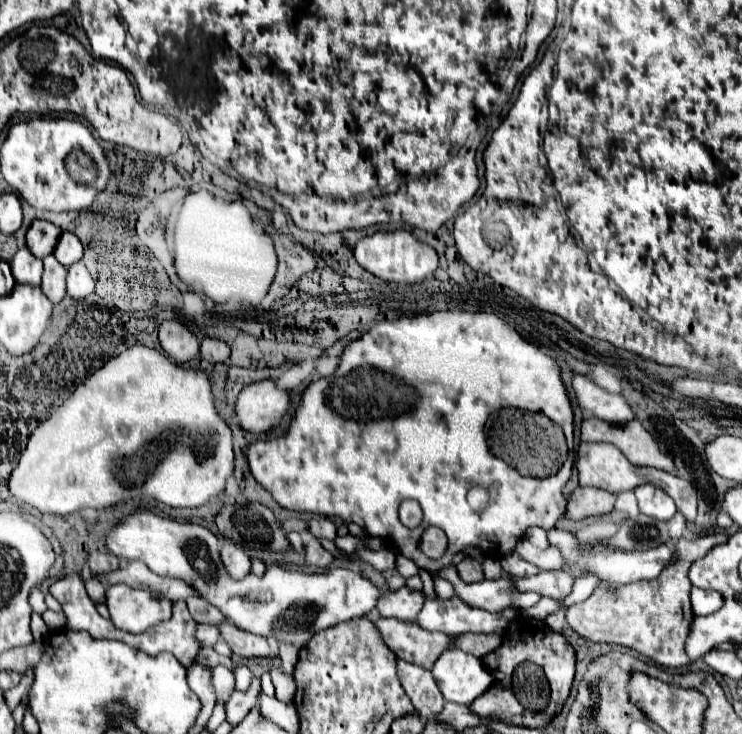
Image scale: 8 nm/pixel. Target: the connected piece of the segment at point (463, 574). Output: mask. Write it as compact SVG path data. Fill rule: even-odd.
M466 558L464 562L460 562L456 566L460 578L464 582L478 582L478 580L484 580L484 570L482 570L482 564L478 560L472 560L472 558Z

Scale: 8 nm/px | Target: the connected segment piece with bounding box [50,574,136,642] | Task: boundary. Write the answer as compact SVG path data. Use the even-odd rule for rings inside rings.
M78 574L60 578L56 584L50 586L50 594L62 604L68 630L86 630L94 638L114 638L122 642L132 642L130 636L136 636L114 628L110 620L98 614Z

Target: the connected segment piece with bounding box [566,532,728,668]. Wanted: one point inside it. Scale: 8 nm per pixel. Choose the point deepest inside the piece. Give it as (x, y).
(653, 617)

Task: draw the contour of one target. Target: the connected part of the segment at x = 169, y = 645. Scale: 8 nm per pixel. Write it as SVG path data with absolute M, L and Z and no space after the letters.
M174 602L174 612L168 622L162 622L138 636L136 640L142 642L142 650L146 654L160 654L160 652L172 652L184 668L190 668L198 654L200 654L200 642L196 638L198 622L190 616L186 602Z

